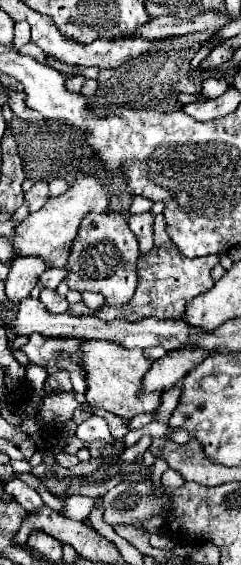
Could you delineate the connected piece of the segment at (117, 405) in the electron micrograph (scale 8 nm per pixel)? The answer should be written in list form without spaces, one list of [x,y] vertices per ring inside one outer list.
[[[86,340],[78,346],[80,354],[80,368],[84,372],[88,390],[86,400],[98,408],[104,408],[116,416],[136,416],[142,412],[154,412],[160,406],[160,394],[144,394],[138,396],[142,386],[142,376],[150,368],[150,360],[144,358],[142,350],[126,350],[120,346],[114,346],[114,342],[106,340]]]

